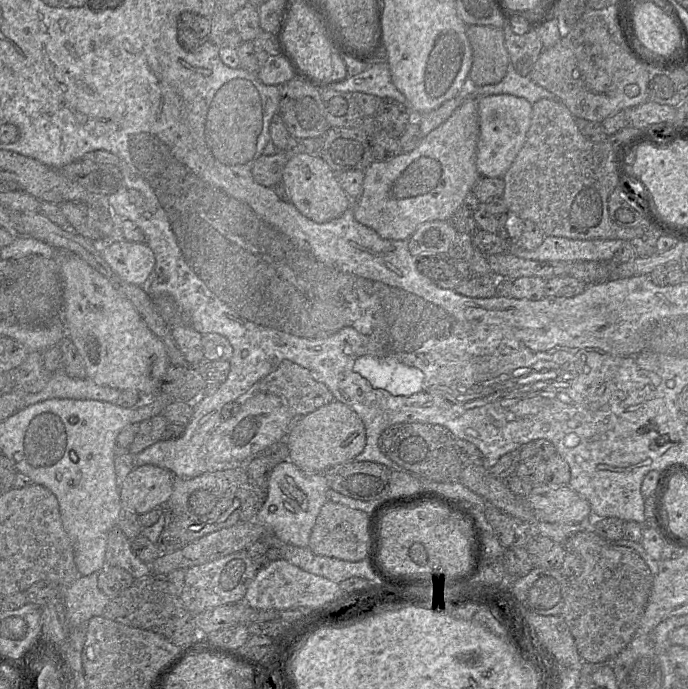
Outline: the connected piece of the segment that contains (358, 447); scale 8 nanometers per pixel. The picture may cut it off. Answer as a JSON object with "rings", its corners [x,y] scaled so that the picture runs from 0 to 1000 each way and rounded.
{"rings":[[[484,581],[430,608],[416,634],[419,668],[445,687],[469,687],[474,681],[512,669],[532,646],[529,615],[509,591]]]}

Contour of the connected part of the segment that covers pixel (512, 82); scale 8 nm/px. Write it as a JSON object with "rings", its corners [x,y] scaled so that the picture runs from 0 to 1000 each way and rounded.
{"rings":[[[743,93],[738,94],[734,112],[719,123],[679,126],[680,141],[698,144],[702,139],[740,136],[763,142],[773,152],[785,144],[811,145],[792,128],[775,119],[767,110],[757,110]]]}

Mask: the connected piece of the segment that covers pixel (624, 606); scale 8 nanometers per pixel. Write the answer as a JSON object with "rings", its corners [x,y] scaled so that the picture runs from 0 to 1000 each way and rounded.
{"rings":[[[850,768],[842,772],[831,775],[824,784],[817,788],[824,798],[824,801],[834,801],[842,806],[846,816],[846,830],[837,840],[827,840],[826,862],[821,869],[820,887],[817,893],[791,893],[791,894],[817,894],[821,900],[834,929],[837,939],[840,942],[842,951],[846,959],[855,959],[863,964],[881,964],[888,961],[917,930],[926,911],[930,906],[930,901],[936,893],[946,853],[949,846],[949,833],[946,832],[938,813],[924,801],[922,797],[908,792],[897,792],[890,790],[888,785],[884,785],[869,776],[862,768]]]}

